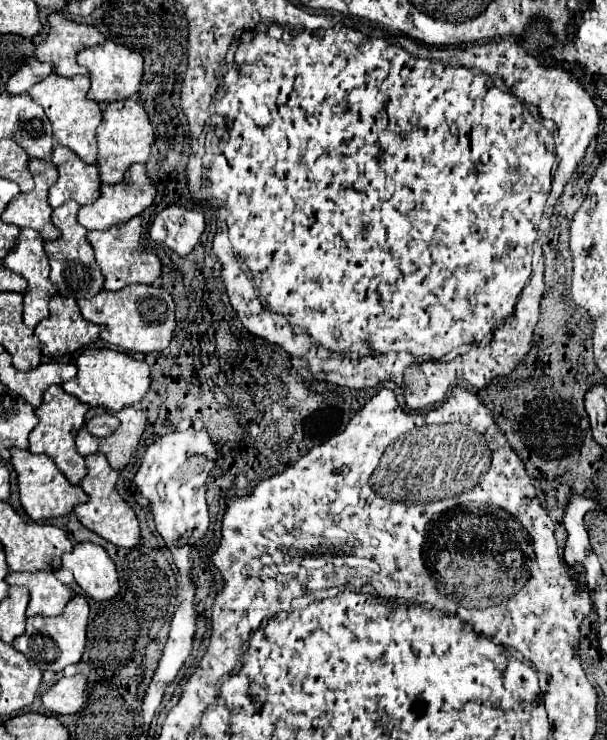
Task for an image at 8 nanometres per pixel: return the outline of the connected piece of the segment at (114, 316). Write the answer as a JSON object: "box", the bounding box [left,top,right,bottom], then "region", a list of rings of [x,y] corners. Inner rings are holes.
{"box":[78,285,176,353],"region":[[[128,285],[128,289],[120,289],[116,293],[102,289],[90,299],[80,299],[78,307],[86,321],[104,325],[104,329],[100,331],[102,341],[124,351],[136,353],[164,351],[176,327],[174,301],[170,293],[158,285]]]}

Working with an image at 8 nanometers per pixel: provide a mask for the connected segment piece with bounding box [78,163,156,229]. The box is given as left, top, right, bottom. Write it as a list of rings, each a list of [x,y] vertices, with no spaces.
[[[136,163],[124,175],[124,181],[114,185],[100,185],[100,197],[92,205],[82,205],[78,211],[78,223],[86,229],[108,229],[116,223],[122,223],[134,215],[140,215],[154,199],[154,187],[146,175],[142,163]]]

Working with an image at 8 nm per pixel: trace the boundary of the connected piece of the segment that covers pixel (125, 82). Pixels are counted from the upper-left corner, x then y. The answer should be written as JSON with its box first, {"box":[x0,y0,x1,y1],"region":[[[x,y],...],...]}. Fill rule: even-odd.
{"box":[76,41,142,103],"region":[[[104,41],[92,49],[82,49],[76,57],[76,61],[80,65],[84,65],[90,71],[90,91],[88,97],[98,101],[98,103],[108,103],[108,101],[120,101],[120,99],[128,99],[132,97],[138,87],[140,87],[140,79],[142,79],[142,55],[128,49],[126,45],[114,43],[114,41]]]}

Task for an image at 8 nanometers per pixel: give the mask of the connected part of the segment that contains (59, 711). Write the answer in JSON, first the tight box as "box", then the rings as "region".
{"box":[42,675,84,715],"region":[[[84,675],[60,677],[48,691],[42,693],[42,705],[56,715],[72,715],[84,705]]]}

